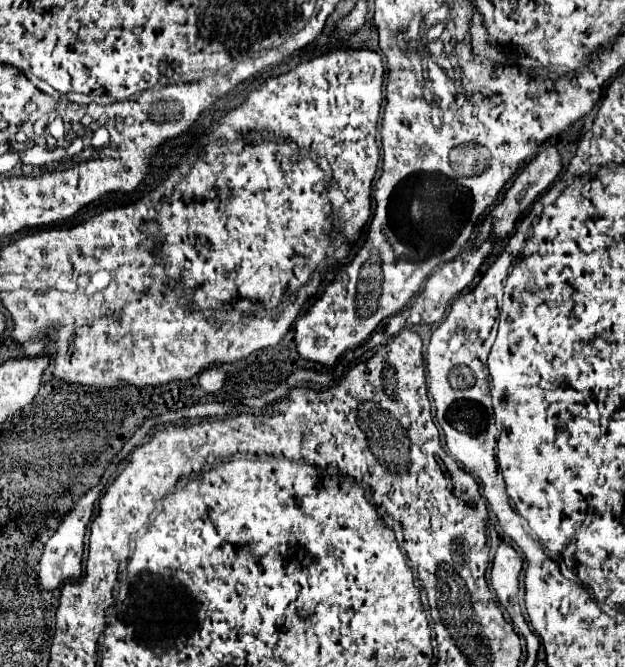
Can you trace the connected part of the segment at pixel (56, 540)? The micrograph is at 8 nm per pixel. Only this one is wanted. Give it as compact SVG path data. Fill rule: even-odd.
M97 485L88 491L76 505L74 509L66 515L66 519L60 523L58 531L50 537L50 541L44 547L44 553L40 557L40 565L38 565L38 579L40 585L48 591L58 589L62 583L66 581L76 581L82 575L82 551L84 551L84 533L88 529L90 517L92 517L92 509L94 509L94 501L100 497L100 490L105 486Z

